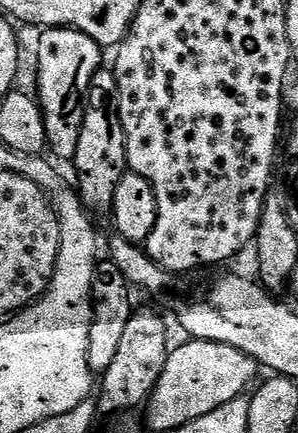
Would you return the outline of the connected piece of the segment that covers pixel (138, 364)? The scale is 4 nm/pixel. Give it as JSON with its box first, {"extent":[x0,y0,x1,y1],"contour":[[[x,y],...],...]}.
{"extent":[97,309,169,410],"contour":[[[136,309],[129,324],[125,324],[125,333],[121,335],[121,344],[117,348],[117,357],[113,364],[101,375],[103,399],[97,406],[103,410],[135,410],[146,407],[151,393],[155,391],[161,372],[165,372],[169,345],[167,346],[167,322],[151,310]]]}

